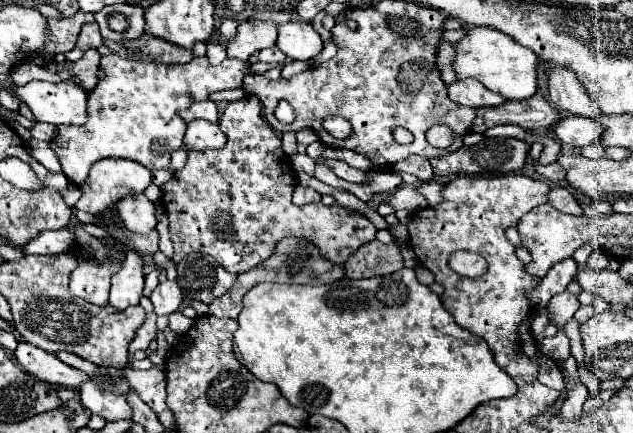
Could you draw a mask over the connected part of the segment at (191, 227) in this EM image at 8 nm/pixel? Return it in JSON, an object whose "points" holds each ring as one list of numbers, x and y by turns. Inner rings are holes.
{"points":[[248,95,242,101,228,103,226,111,220,117,220,129,226,133,228,141,218,151,190,151,188,163,182,171,176,171,168,183,160,187,162,191,162,205,170,219,170,239,174,243,174,263,178,263,188,253,204,253,214,257,226,271,230,273,244,273,268,259,274,251,274,245,288,237,306,237,314,245,320,247,322,255,330,259,332,263,344,265,346,259,364,243,372,241,376,237,374,225,360,213,346,209,342,205,322,205,322,203,310,203,310,205,294,205,292,203,292,191,296,187,296,177,290,165,284,161,282,155,282,143,280,137,274,133,274,129,266,123,262,115,260,99,254,95]]}

